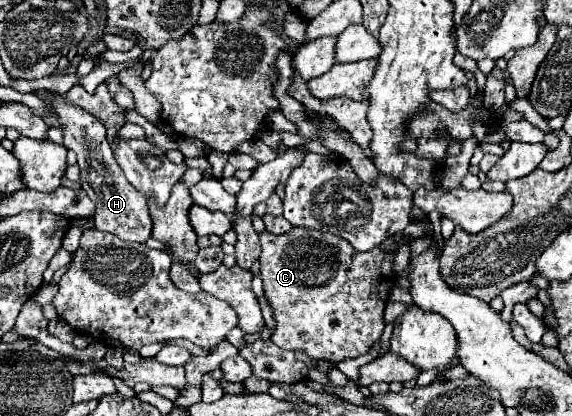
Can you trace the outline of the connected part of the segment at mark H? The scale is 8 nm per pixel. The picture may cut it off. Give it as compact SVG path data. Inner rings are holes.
M48 90L54 94L52 100L48 100L48 106L52 108L52 114L58 118L58 128L62 130L64 146L78 156L78 168L80 168L80 186L86 190L86 194L96 202L96 230L110 232L126 242L140 242L146 244L146 240L152 236L152 218L148 212L148 204L144 194L136 192L136 188L124 178L120 166L116 164L110 144L106 140L106 128L104 124L88 114L84 108L74 106L66 102L58 92Z

